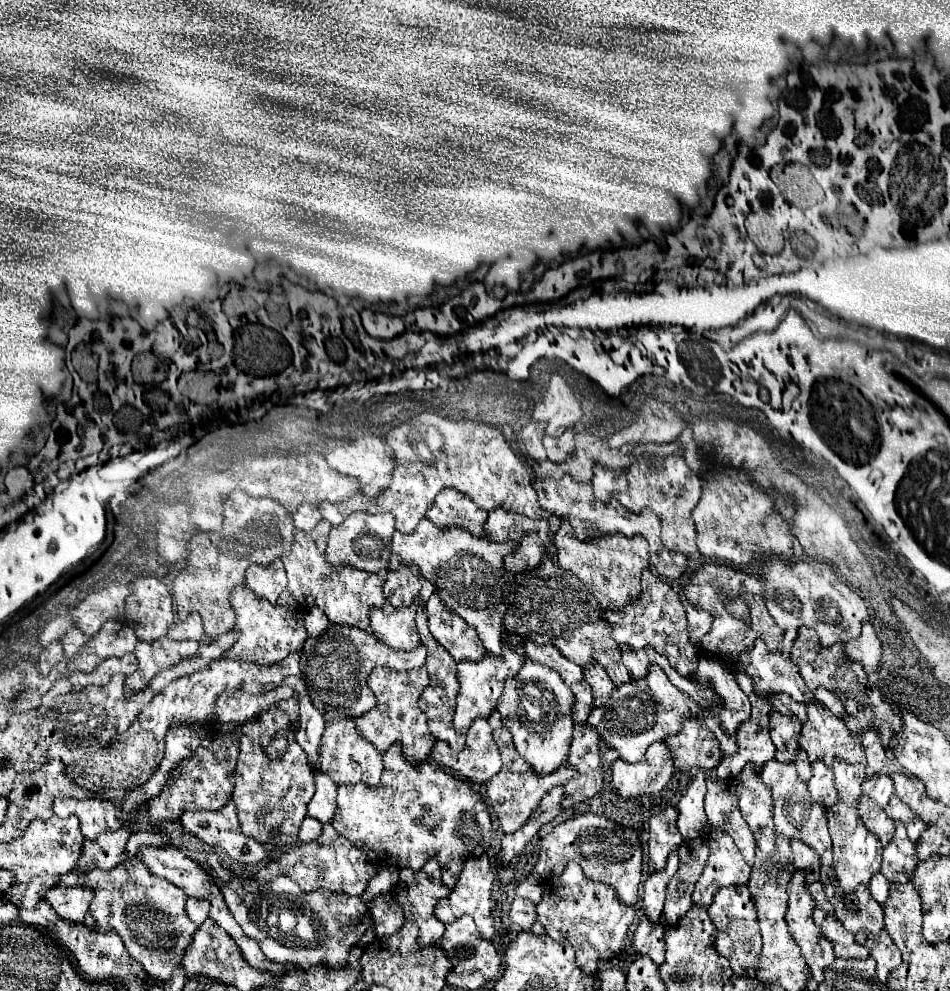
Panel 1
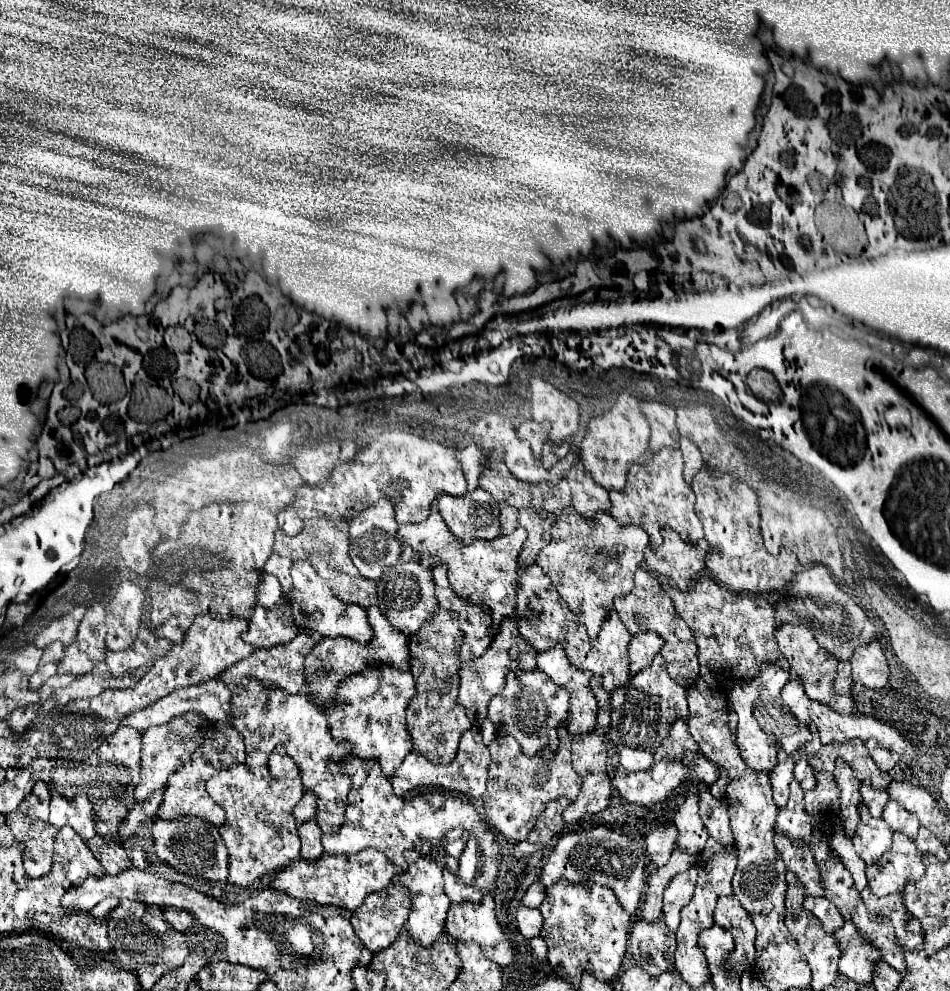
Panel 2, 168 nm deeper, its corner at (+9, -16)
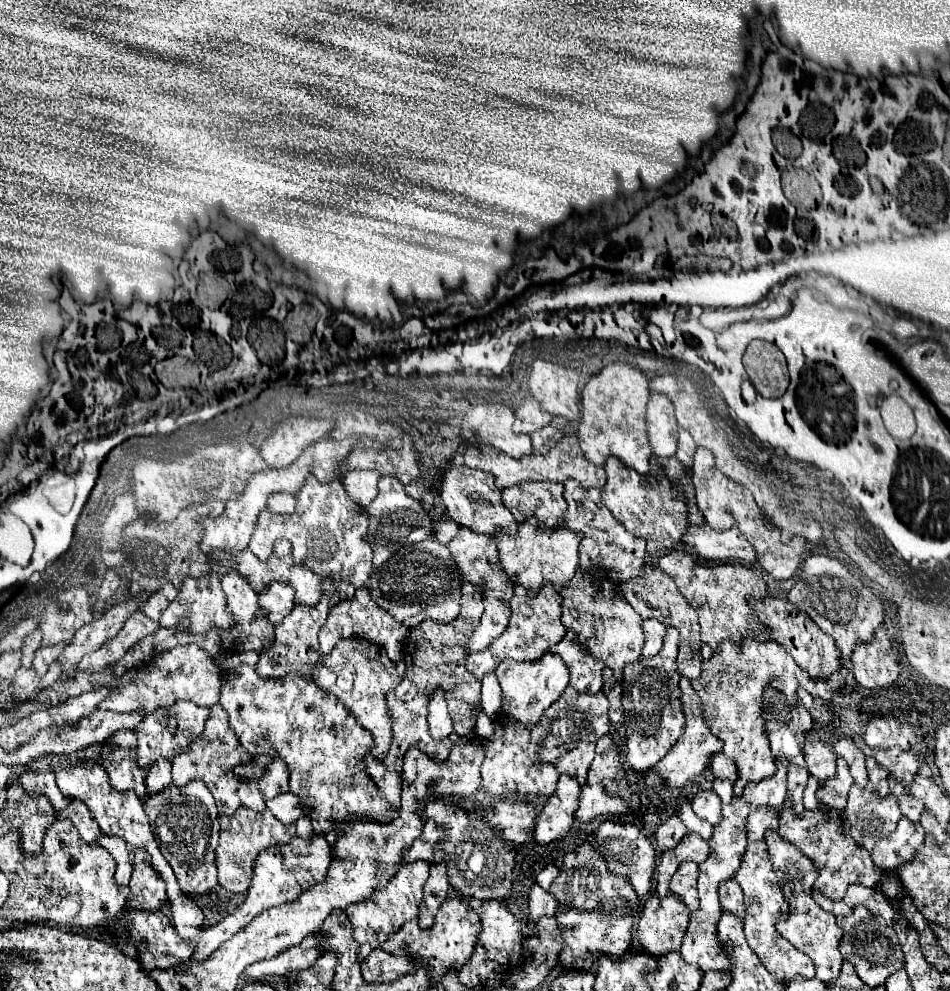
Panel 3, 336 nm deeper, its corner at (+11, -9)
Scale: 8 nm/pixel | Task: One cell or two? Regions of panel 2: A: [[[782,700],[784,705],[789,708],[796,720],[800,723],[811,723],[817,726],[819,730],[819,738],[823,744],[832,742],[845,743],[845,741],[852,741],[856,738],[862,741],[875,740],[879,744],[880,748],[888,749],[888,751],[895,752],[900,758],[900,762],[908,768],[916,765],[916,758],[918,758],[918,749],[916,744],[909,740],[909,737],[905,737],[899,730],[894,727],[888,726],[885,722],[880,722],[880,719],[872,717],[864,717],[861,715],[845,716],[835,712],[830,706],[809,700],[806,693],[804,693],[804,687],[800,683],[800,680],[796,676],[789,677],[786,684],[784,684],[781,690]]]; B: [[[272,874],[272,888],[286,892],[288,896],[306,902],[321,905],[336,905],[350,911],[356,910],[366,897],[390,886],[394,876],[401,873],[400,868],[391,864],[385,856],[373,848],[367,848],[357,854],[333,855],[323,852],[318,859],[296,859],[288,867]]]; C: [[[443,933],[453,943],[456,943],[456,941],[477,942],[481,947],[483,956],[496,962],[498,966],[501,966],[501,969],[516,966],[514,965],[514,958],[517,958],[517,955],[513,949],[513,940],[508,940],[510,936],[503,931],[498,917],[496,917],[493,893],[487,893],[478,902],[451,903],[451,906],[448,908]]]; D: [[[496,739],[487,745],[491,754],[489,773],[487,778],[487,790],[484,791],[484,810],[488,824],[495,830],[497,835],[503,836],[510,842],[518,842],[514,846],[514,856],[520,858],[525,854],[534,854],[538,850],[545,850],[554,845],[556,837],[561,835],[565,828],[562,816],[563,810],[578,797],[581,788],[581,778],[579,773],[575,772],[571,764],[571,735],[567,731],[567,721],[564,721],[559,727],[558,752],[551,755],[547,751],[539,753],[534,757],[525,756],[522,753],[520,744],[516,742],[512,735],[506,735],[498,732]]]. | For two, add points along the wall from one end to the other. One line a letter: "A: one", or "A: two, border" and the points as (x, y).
A: one
B: one
C: one
D: two, border (570, 802), (564, 796), (551, 799), (536, 818), (525, 839), (518, 842)

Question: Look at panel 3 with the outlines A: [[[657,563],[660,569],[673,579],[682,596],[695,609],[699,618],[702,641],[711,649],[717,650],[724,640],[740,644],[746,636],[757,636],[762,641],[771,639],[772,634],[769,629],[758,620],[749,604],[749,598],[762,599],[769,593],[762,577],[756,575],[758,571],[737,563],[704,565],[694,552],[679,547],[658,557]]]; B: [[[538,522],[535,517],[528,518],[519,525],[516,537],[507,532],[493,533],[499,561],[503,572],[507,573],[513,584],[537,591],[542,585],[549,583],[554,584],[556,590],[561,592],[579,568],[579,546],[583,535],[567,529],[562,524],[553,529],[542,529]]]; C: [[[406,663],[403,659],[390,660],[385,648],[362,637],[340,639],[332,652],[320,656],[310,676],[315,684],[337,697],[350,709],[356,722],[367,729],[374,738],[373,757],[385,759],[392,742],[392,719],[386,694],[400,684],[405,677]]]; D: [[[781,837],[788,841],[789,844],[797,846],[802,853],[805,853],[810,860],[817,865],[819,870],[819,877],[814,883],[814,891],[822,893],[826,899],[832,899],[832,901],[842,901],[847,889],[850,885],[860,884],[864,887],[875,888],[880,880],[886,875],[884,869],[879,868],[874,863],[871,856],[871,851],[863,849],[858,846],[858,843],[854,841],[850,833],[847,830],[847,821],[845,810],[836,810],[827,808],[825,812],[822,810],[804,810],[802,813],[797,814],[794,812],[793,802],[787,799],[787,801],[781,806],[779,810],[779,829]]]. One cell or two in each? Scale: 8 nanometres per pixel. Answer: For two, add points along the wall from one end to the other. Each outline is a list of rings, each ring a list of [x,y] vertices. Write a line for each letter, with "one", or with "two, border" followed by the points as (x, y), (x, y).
A: one
B: one
C: one
D: one

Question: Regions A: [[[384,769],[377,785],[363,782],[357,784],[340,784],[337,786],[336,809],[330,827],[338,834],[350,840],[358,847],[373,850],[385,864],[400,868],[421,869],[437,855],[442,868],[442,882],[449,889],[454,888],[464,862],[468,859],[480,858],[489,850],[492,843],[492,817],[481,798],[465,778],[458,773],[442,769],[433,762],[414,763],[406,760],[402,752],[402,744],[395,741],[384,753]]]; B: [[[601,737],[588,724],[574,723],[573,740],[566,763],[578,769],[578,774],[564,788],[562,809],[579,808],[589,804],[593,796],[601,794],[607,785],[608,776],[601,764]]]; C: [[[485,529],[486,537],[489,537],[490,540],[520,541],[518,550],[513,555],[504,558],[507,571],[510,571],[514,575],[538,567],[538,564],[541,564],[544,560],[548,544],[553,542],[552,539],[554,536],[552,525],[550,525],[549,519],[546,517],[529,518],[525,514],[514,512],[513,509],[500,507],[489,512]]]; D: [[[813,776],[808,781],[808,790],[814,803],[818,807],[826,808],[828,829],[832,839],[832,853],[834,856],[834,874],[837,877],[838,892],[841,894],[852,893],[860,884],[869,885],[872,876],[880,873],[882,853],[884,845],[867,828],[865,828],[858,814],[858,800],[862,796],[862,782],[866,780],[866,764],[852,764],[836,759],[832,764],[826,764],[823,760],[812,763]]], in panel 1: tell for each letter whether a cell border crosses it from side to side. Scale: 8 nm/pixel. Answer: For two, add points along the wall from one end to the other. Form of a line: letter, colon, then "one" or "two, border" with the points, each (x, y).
A: one
B: one
C: one
D: two, border (831, 764), (837, 800), (826, 809)

